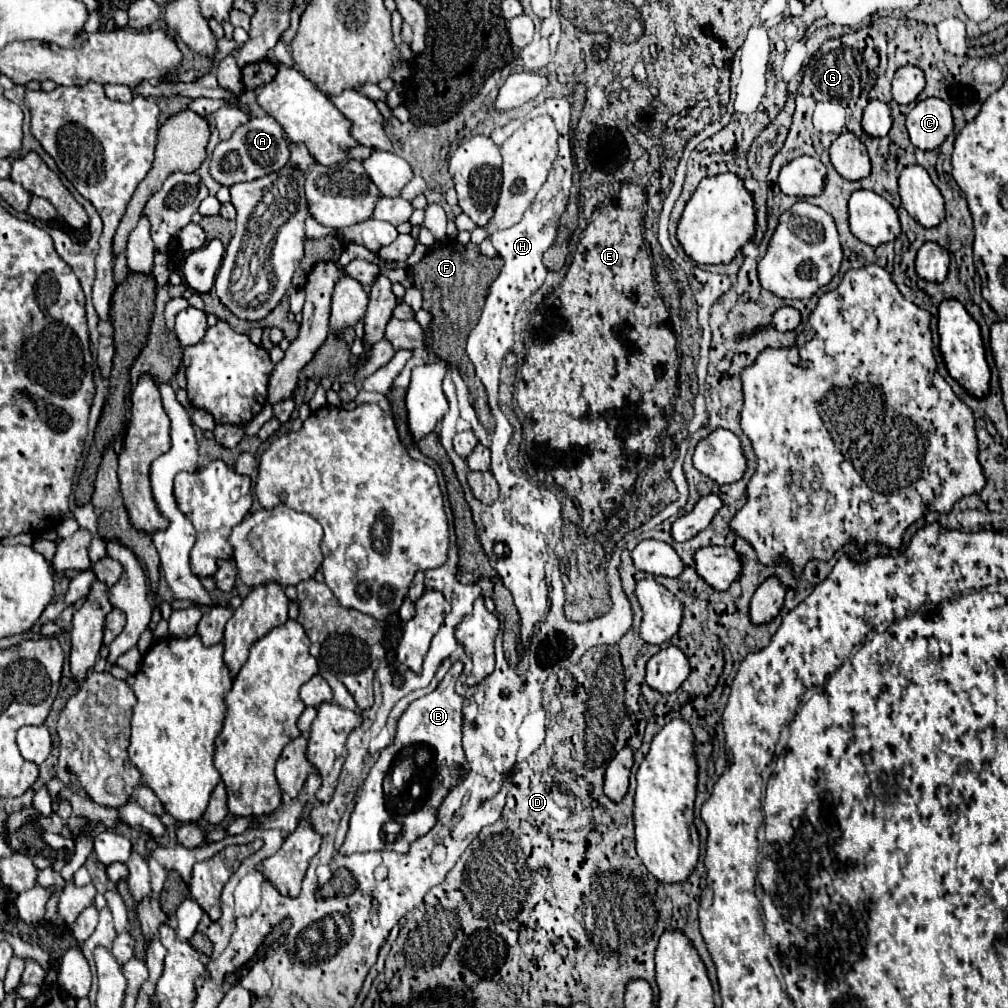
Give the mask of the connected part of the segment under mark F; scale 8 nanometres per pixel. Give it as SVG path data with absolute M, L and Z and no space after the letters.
M449 240L439 248L433 248L423 256L421 262L409 268L409 276L413 278L413 286L423 292L423 308L431 314L431 336L433 336L433 352L445 362L459 368L469 392L473 396L473 408L477 412L479 422L485 426L487 432L495 430L495 418L487 408L487 392L481 380L475 376L475 368L471 360L467 360L465 342L467 332L477 324L479 314L483 310L483 302L487 296L487 288L497 278L499 270L503 268L503 258L493 256L487 258L481 254L477 244L461 246L457 240Z

